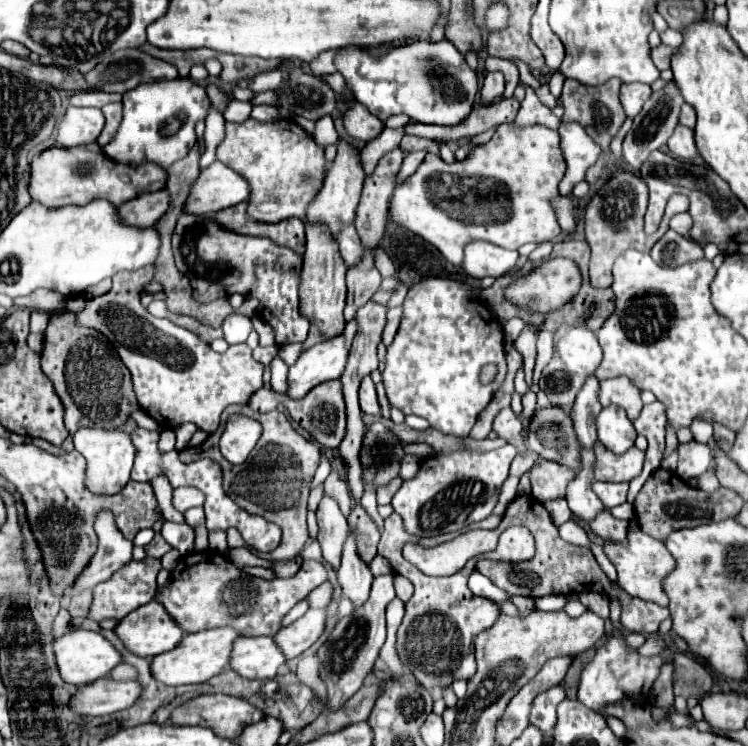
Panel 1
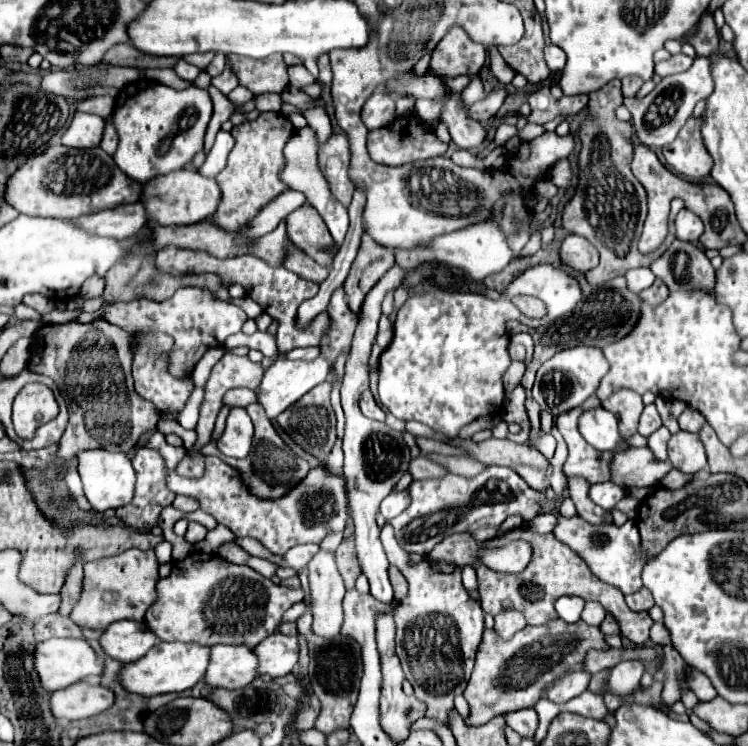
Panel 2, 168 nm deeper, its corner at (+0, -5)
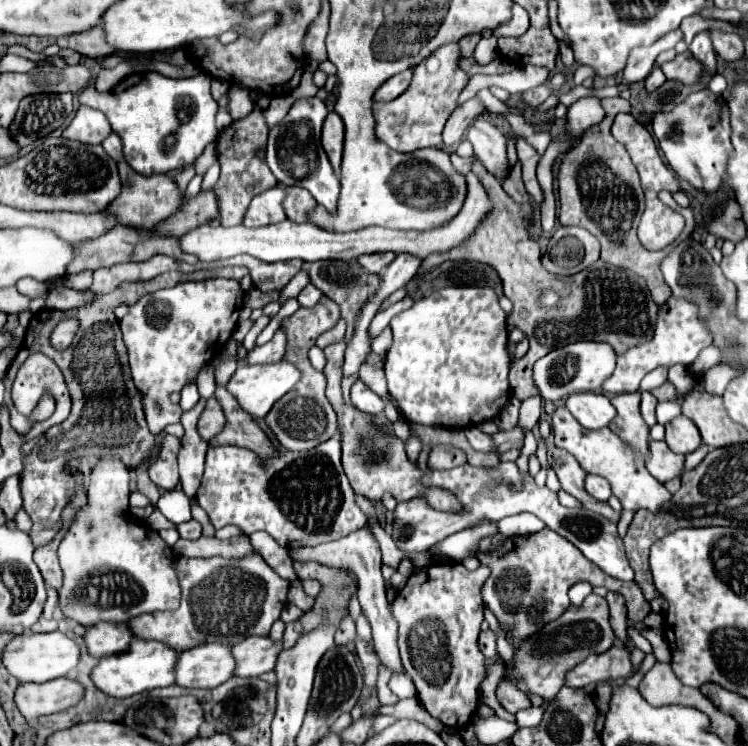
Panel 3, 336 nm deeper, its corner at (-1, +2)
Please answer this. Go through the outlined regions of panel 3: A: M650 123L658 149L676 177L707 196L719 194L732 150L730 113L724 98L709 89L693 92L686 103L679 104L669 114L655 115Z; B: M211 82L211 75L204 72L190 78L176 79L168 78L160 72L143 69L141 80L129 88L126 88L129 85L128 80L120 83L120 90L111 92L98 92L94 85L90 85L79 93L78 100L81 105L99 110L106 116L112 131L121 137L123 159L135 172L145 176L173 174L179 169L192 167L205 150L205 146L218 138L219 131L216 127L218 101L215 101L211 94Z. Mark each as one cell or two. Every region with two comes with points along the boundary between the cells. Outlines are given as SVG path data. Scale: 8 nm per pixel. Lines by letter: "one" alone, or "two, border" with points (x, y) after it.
A: one
B: one

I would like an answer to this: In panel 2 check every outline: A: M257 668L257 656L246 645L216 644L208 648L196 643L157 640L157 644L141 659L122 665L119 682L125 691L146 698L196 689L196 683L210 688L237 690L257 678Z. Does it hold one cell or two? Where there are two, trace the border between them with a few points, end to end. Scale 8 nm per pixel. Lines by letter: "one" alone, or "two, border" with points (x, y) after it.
A: two, border (210, 648), (208, 665), (203, 674), (202, 682)

